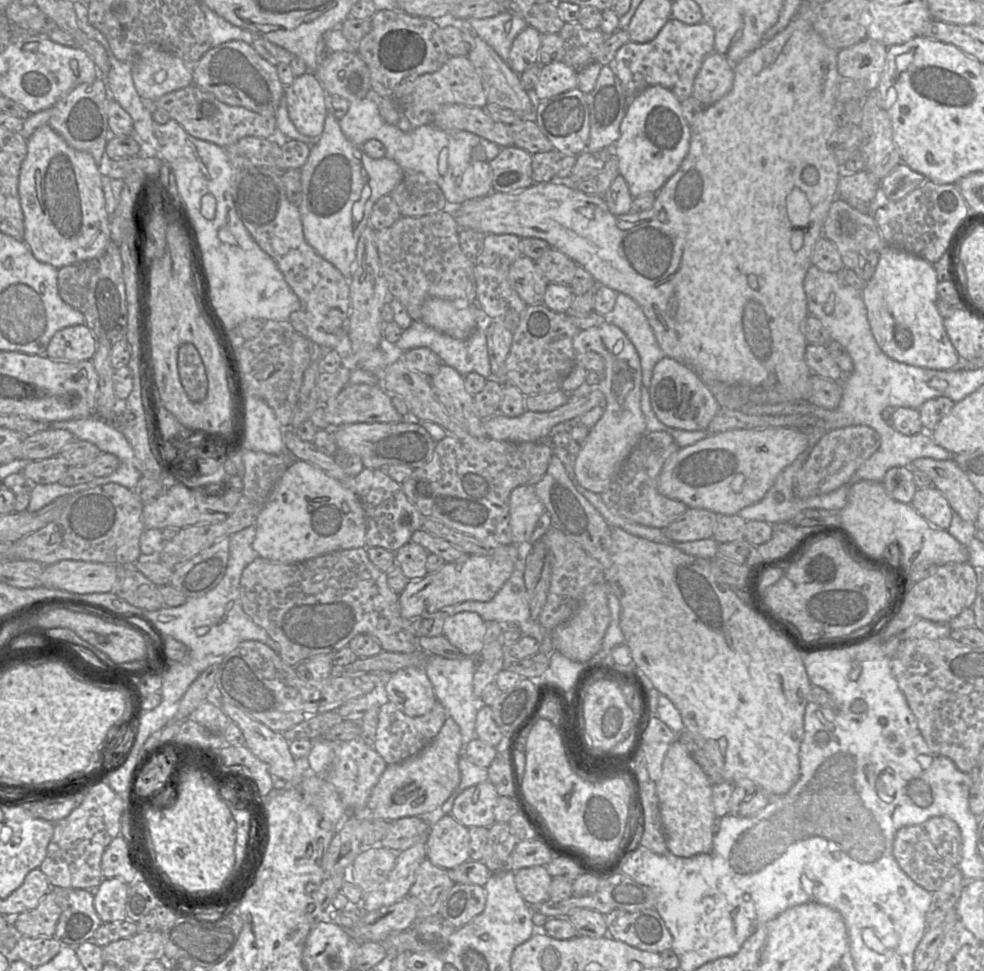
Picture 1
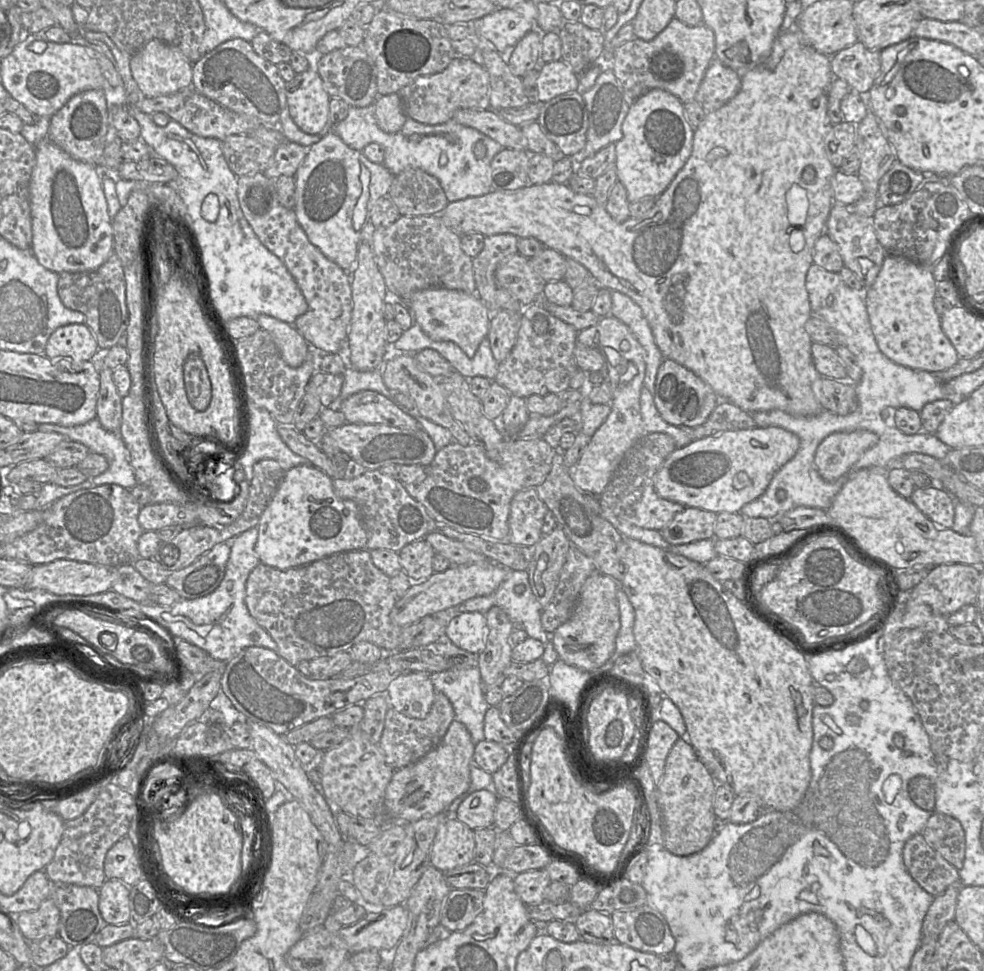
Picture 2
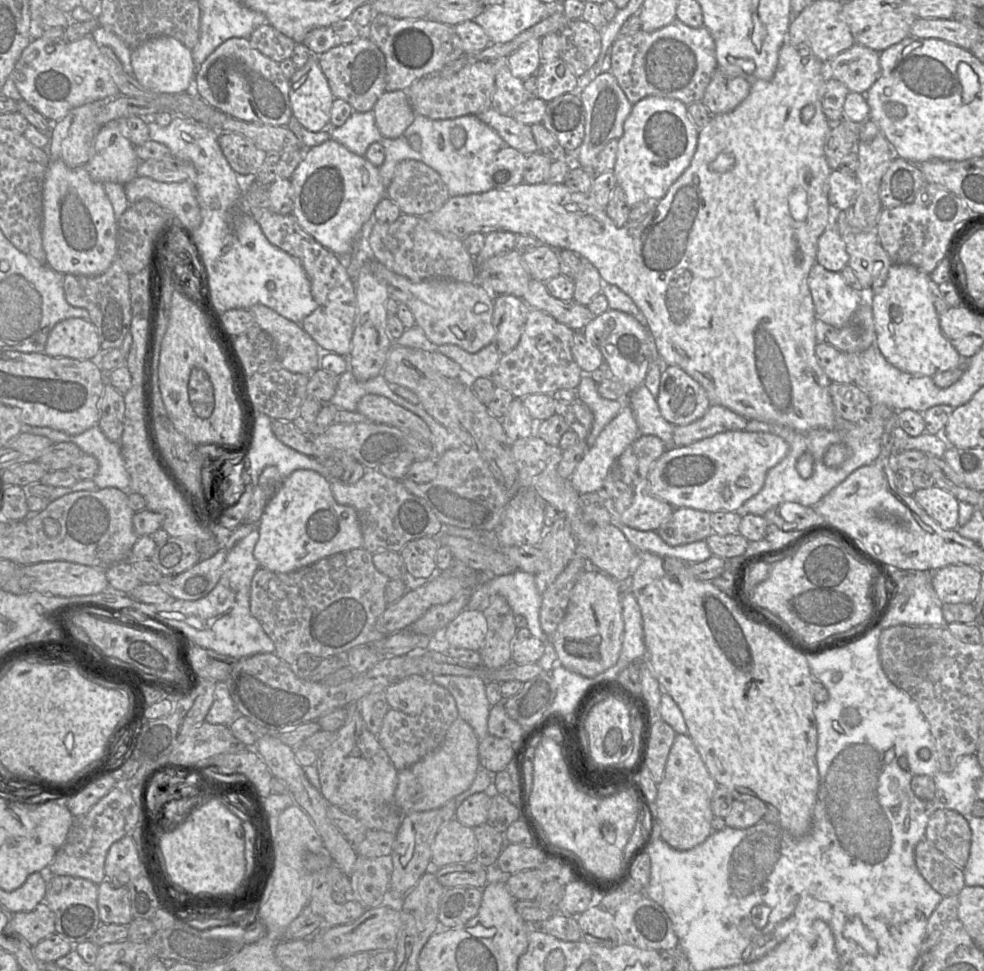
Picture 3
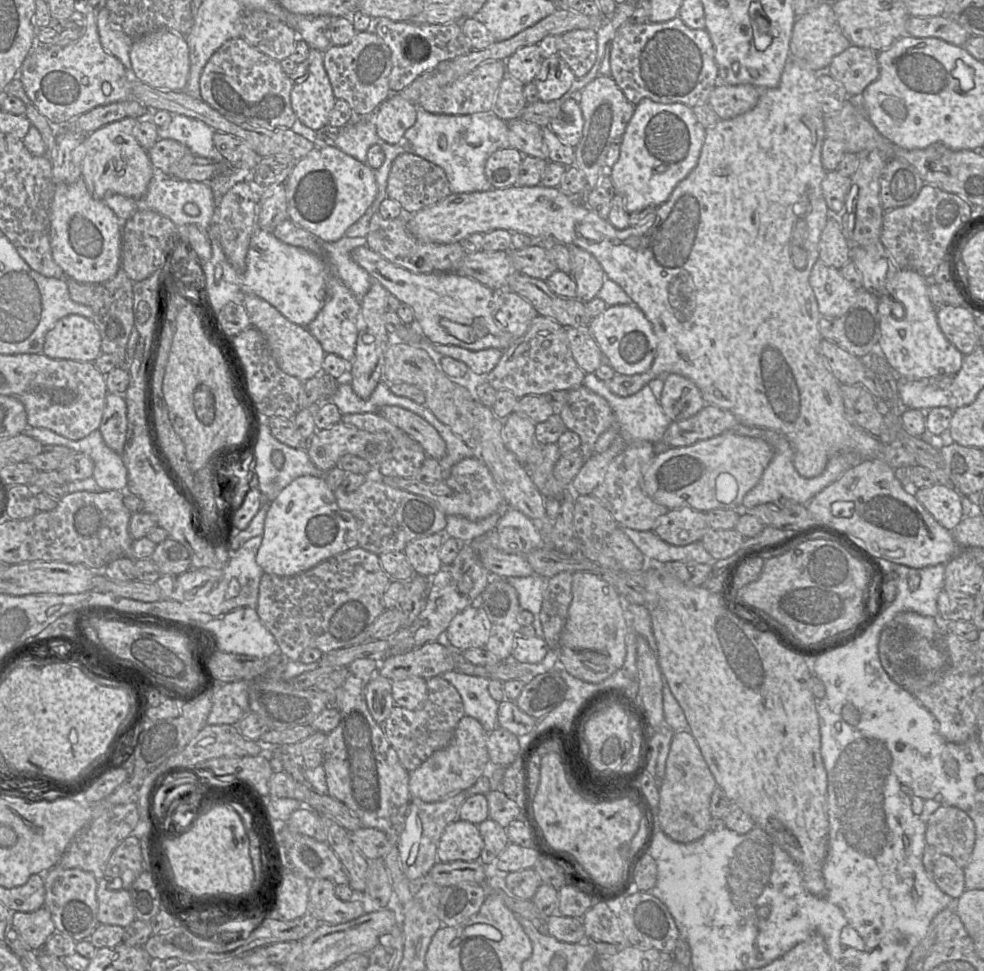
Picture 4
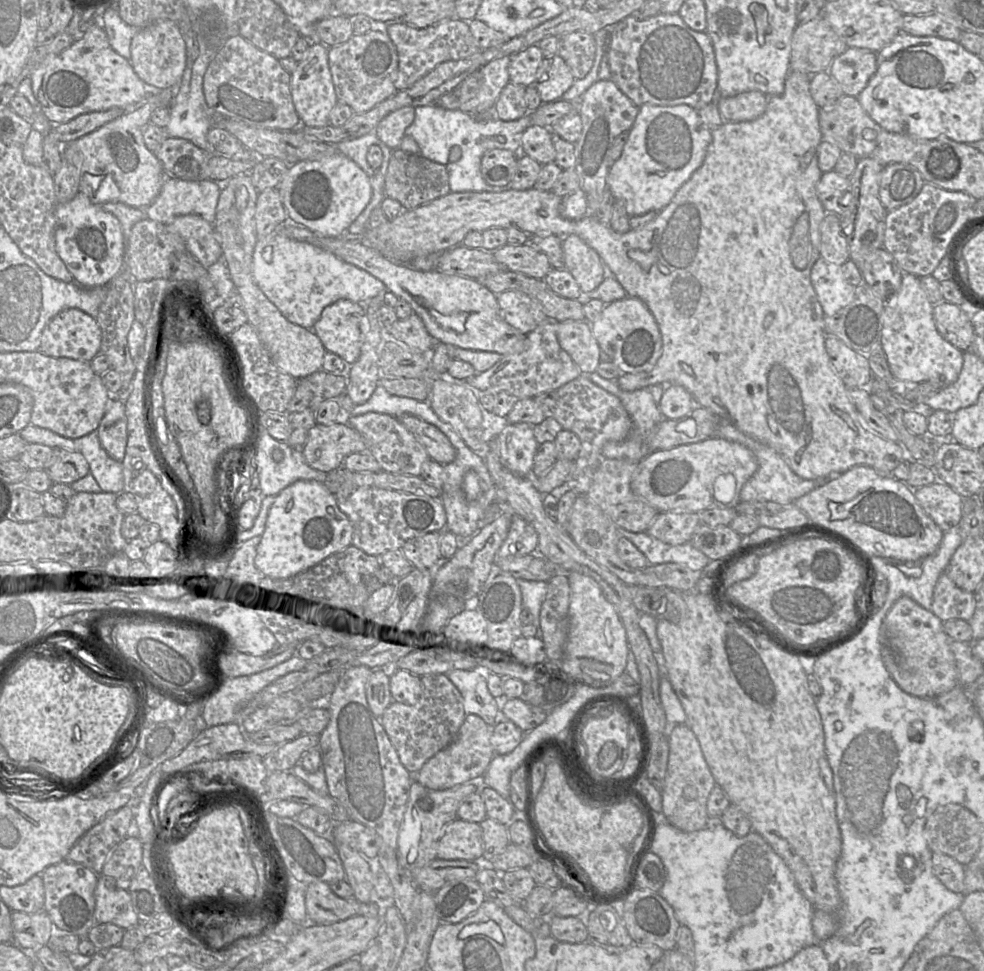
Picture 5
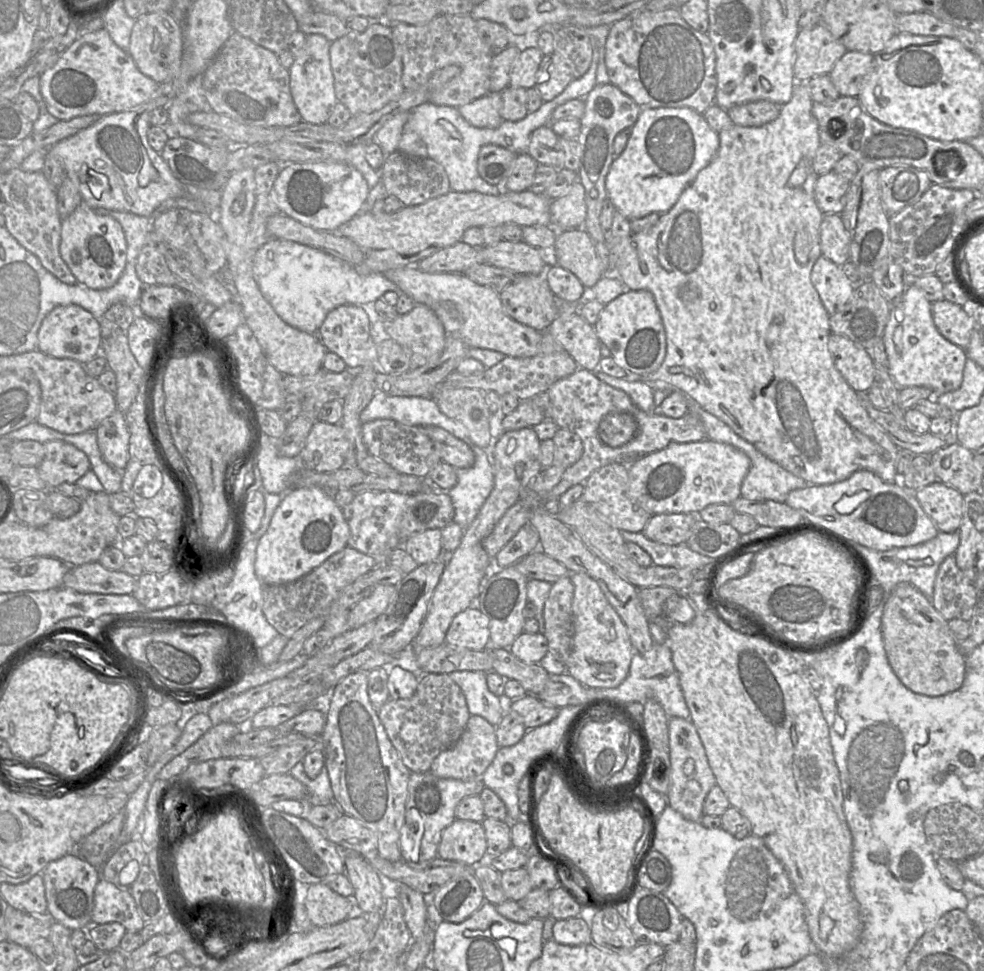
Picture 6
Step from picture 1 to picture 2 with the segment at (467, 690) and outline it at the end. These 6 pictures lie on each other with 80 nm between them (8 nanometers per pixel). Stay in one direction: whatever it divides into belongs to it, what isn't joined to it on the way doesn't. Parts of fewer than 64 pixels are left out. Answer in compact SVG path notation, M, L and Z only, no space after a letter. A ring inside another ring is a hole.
M477 666L452 667L445 671L431 673L429 678L434 690L443 693L449 699L454 709L455 719L466 726L474 744L484 740L484 717L490 705L484 696L484 683L479 668Z

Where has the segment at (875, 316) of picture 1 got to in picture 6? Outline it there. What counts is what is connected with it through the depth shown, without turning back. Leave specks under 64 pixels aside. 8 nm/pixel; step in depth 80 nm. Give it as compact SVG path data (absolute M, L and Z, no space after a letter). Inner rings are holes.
M914 283L909 284L902 297L892 303L882 339L888 358L888 372L897 386L900 388L923 386L930 388L934 395L940 395L961 386L968 357L965 349L951 343L940 334L933 321L931 304L919 287Z

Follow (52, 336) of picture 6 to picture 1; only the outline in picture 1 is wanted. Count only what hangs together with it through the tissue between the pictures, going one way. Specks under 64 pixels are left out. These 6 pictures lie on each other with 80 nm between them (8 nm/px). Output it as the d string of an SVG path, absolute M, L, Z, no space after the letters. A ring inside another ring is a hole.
M74 325L55 333L46 353L49 359L60 362L91 360L96 352L97 340L86 325Z

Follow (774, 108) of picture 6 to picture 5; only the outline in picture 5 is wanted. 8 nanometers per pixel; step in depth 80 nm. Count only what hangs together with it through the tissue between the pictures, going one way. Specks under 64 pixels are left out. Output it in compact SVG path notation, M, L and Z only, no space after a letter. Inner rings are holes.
M748 91L730 97L717 97L716 104L725 121L743 122L760 117L767 108L768 98L760 91Z

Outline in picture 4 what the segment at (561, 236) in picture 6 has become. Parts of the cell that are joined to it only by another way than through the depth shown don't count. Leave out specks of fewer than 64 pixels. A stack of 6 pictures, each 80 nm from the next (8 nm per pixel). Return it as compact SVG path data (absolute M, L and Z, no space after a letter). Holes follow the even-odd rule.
M566 245L570 254L571 272L576 288L577 299L584 303L595 298L600 291L605 272L597 259L585 249L576 245Z

